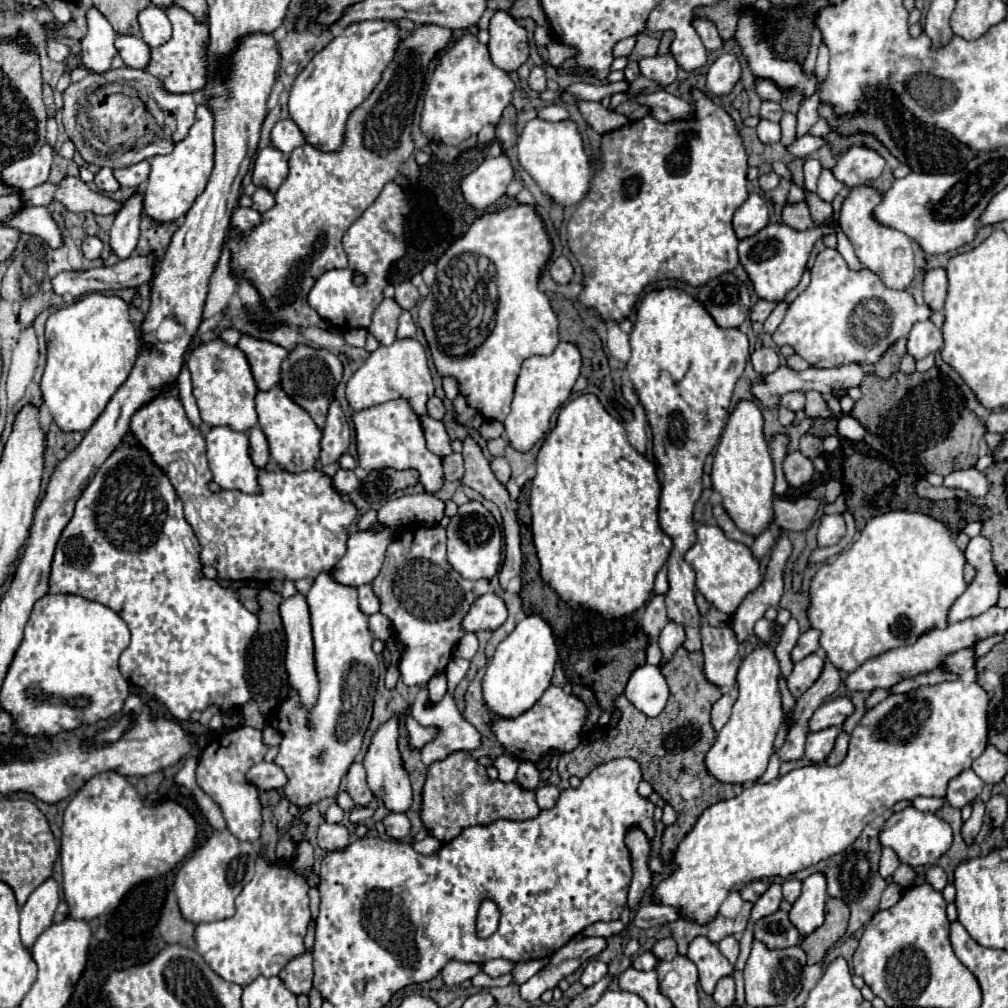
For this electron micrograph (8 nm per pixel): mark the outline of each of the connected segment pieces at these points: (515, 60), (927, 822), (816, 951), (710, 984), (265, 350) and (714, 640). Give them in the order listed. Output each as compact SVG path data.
M497 10L489 22L489 56L491 62L505 70L515 72L529 58L529 42L523 26L517 24L505 10Z
M909 806L887 818L887 822L881 828L879 840L883 846L893 848L901 862L911 866L921 866L921 864L935 864L937 858L949 850L953 836L951 836L951 826L945 820L937 818L931 812L919 812L913 806Z
M829 898L825 904L825 922L821 928L803 938L801 948L807 954L807 964L817 964L825 952L845 934L849 922L849 908L843 900Z
M699 936L689 944L689 952L687 958L697 966L699 970L699 984L707 994L713 994L715 984L733 974L733 966L729 964L729 960L719 952L719 948L709 942L707 938Z
M241 336L237 348L245 354L259 390L271 390L273 386L279 384L279 376L281 376L279 366L283 358L287 358L289 354L285 348L249 336Z
M701 624L701 642L705 656L705 678L719 688L733 688L741 664L735 632L729 626L715 628L709 624Z

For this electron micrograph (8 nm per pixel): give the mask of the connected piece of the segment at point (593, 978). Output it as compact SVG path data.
M591 960L591 962L585 966L583 974L581 974L581 984L583 984L583 986L593 986L593 984L599 982L605 974L607 974L607 964L603 964L603 962L599 962L599 960Z

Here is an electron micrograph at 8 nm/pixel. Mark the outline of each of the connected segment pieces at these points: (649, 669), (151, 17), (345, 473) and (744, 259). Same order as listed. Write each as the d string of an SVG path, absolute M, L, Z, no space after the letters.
M639 666L627 686L625 686L627 700L647 716L657 716L667 704L669 688L659 670L659 666Z
M157 6L145 8L139 14L139 24L141 24L141 38L151 48L157 48L171 38L171 22L167 14Z
M337 470L337 474L333 476L333 488L341 496L349 496L357 486L359 486L359 478L355 476L353 470Z
M767 224L757 234L739 240L739 262L745 268L749 280L753 282L755 294L763 300L781 302L785 294L799 284L807 268L807 260L809 260L813 244L827 234L831 234L827 226L817 226L805 232L799 232L799 230L789 228L787 224Z

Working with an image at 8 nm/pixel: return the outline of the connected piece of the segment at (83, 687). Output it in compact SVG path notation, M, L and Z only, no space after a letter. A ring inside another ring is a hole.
M47 594L33 606L25 636L15 652L1 690L1 706L15 718L15 728L25 734L59 734L81 724L109 718L123 708L129 683L119 672L119 656L129 646L129 628L107 606L75 594Z

